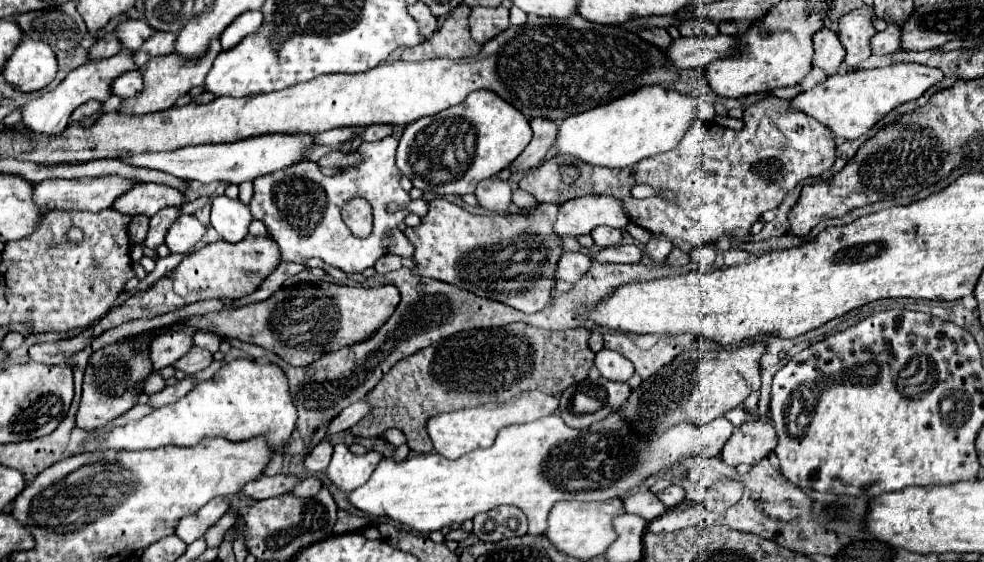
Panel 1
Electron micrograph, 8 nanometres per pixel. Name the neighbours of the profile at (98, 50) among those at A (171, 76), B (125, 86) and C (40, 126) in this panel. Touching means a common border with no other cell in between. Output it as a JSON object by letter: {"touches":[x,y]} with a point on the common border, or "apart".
{"A":"apart","B":"apart","C":{"touches":[108,57]}}

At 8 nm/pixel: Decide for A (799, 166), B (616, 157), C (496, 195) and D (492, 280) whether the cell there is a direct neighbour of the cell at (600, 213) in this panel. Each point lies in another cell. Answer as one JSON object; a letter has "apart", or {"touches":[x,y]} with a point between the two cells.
{"A":{"touches":[605,195]},"B":"apart","C":"apart","D":{"touches":[554,223]}}

